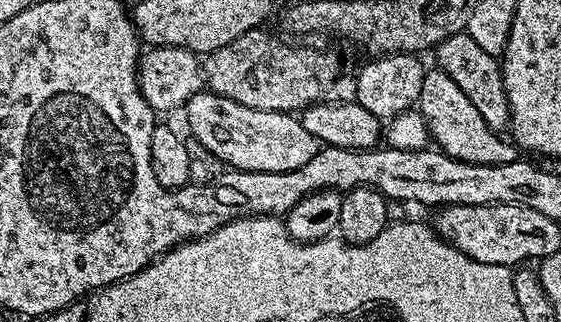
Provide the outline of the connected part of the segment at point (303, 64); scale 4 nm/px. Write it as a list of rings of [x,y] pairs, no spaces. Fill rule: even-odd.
[[[260,27],[249,31],[233,39],[233,43],[206,54],[204,61],[207,62],[201,65],[202,76],[203,73],[207,76],[206,88],[245,107],[274,113],[294,114],[316,104],[329,83],[341,74],[338,55],[307,45],[311,43],[292,43],[265,30]]]

